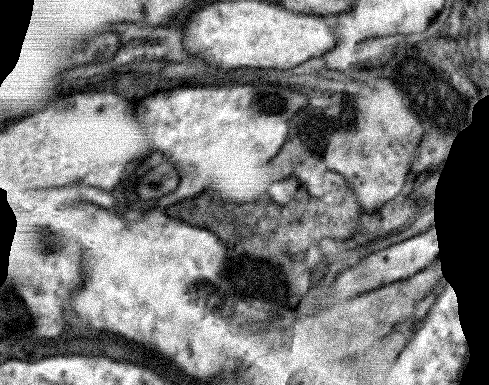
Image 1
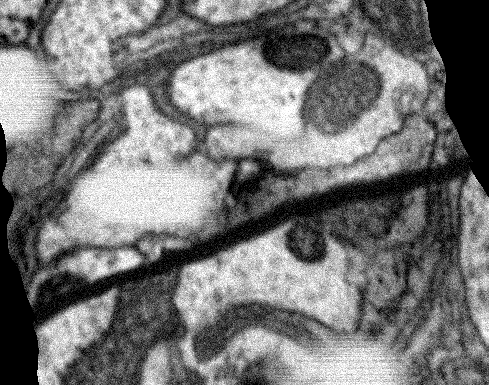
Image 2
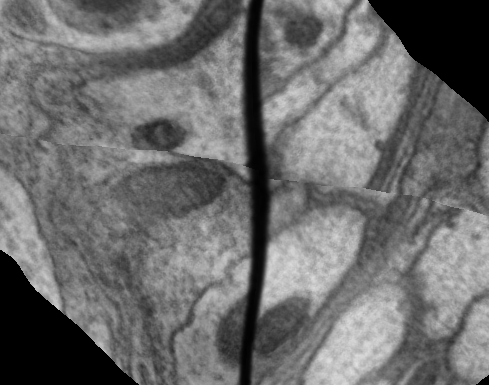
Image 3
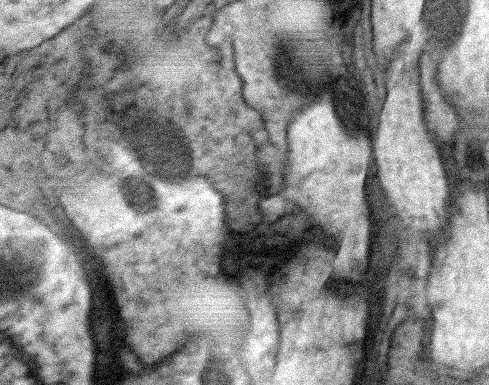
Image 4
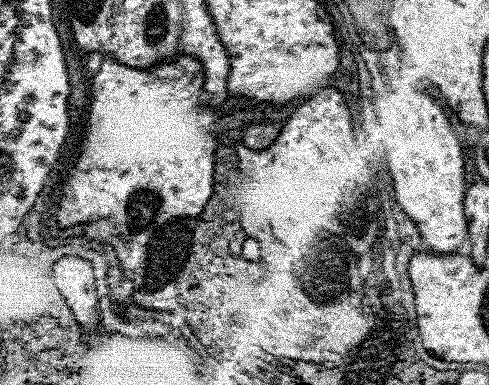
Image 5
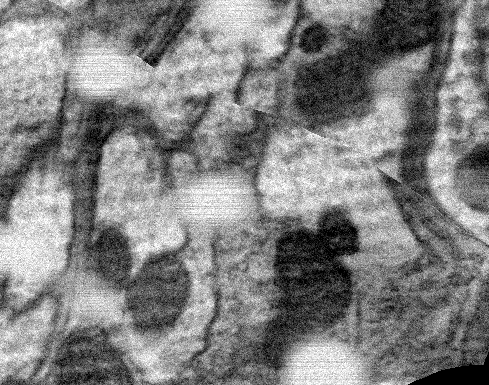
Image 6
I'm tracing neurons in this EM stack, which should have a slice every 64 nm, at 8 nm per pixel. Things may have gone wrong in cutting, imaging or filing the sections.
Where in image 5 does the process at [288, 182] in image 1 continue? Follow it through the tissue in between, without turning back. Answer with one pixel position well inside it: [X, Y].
[252, 253]

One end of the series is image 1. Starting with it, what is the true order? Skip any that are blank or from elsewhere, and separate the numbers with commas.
1, 5, 4, 3, 6, 2

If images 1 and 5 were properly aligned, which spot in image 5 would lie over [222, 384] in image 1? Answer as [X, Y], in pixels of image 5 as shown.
[66, 212]

